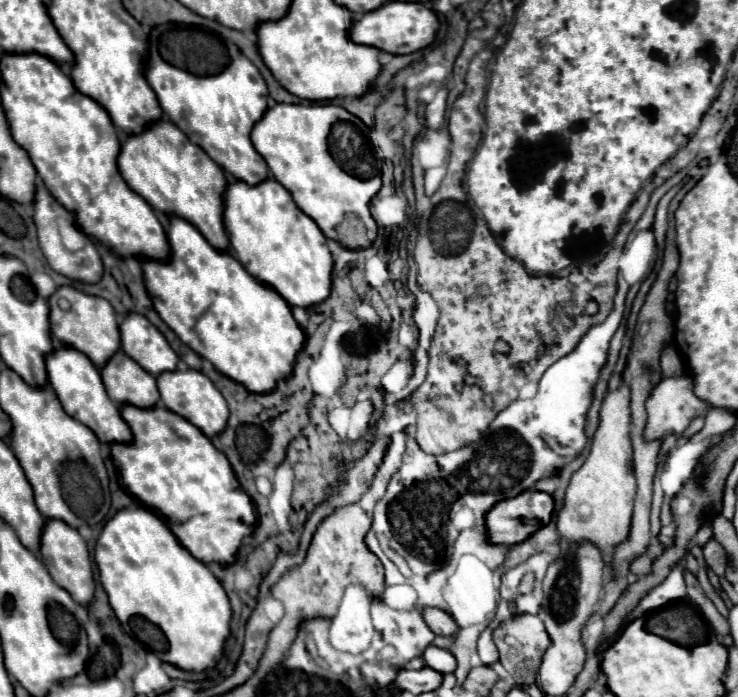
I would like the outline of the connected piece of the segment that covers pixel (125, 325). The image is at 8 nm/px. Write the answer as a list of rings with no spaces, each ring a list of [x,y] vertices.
[[[128,314],[120,324],[122,350],[132,356],[146,372],[158,376],[160,372],[176,368],[178,356],[166,338],[142,314]]]

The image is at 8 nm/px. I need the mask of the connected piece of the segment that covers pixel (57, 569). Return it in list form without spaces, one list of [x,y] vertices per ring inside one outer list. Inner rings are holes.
[[[48,520],[40,536],[40,560],[48,568],[54,582],[60,584],[64,590],[68,590],[76,602],[88,604],[92,600],[94,594],[92,566],[90,566],[86,542],[76,532],[76,528],[68,528],[68,524],[60,524],[60,520]]]

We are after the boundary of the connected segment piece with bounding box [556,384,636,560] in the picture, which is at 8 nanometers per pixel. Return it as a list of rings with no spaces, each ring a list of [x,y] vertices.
[[[626,384],[608,390],[600,408],[600,424],[592,438],[590,454],[584,464],[572,474],[564,492],[564,506],[558,512],[558,532],[570,544],[592,540],[610,560],[618,542],[626,540],[630,530],[632,506],[636,496],[636,478],[632,472],[632,442],[630,442],[630,392]]]

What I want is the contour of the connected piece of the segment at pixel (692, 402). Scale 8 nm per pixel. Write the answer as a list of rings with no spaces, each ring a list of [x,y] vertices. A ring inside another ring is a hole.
[[[664,376],[650,392],[648,400],[646,400],[646,412],[648,412],[648,424],[644,426],[644,436],[648,436],[648,440],[664,440],[668,436],[676,436],[680,438],[688,424],[698,416],[698,412],[706,412],[710,406],[700,400],[694,394],[694,382],[692,376]]]

